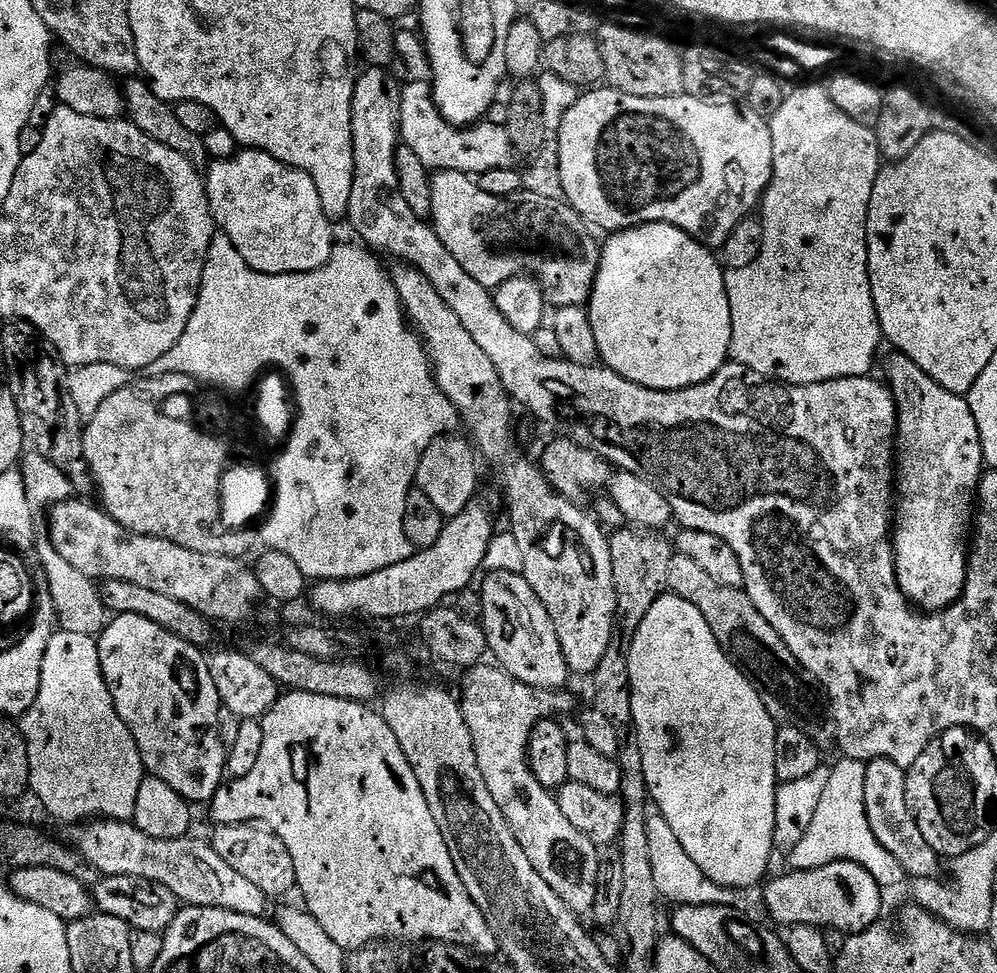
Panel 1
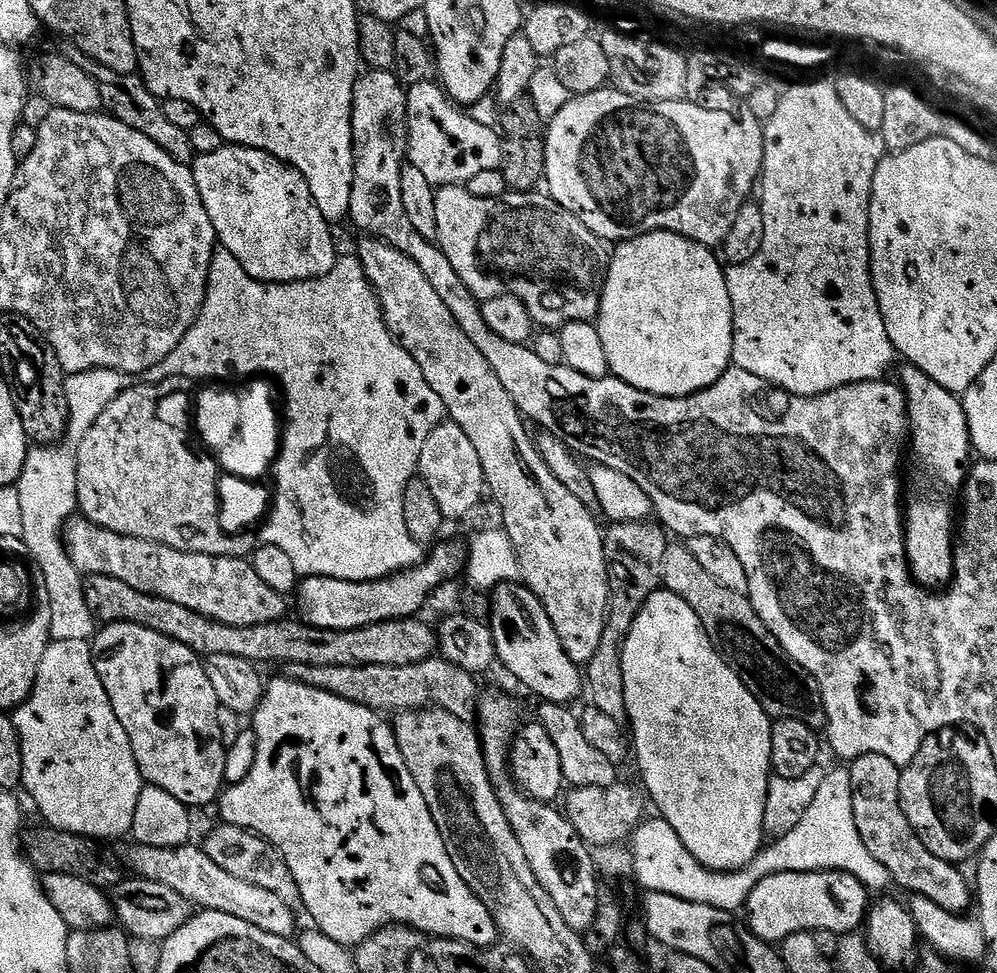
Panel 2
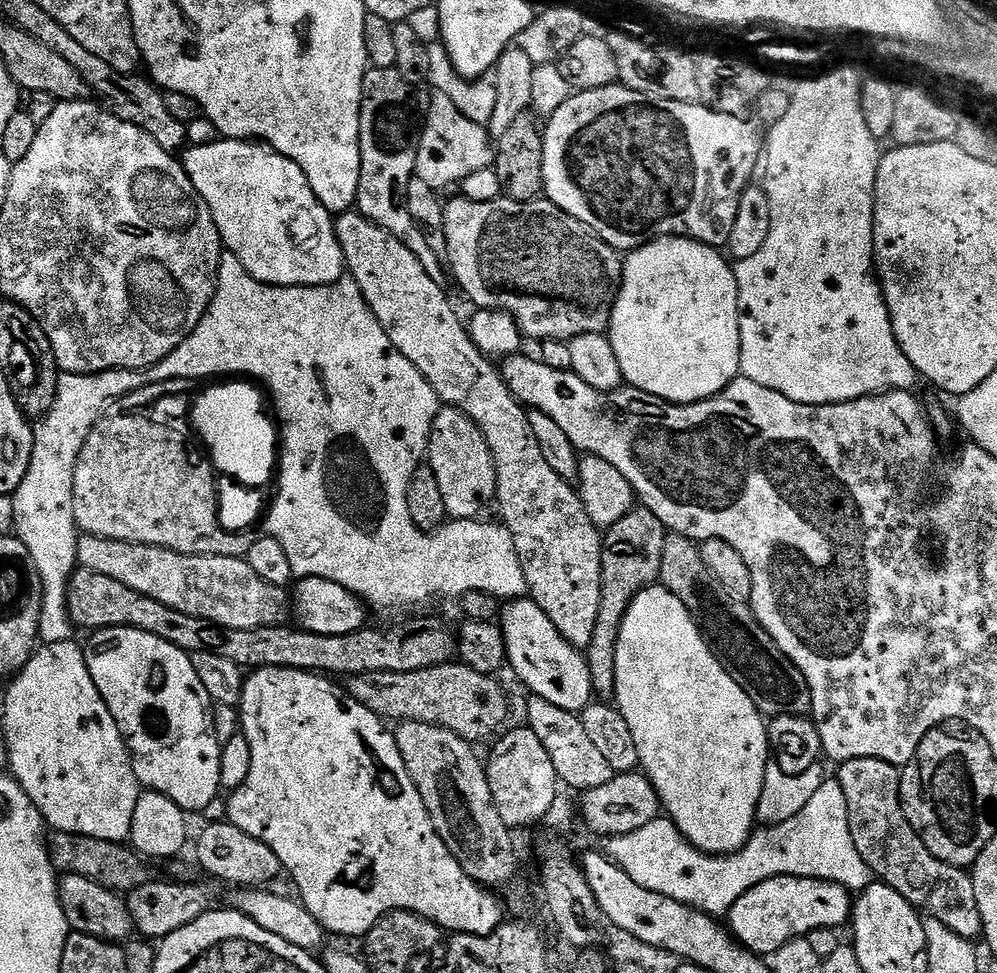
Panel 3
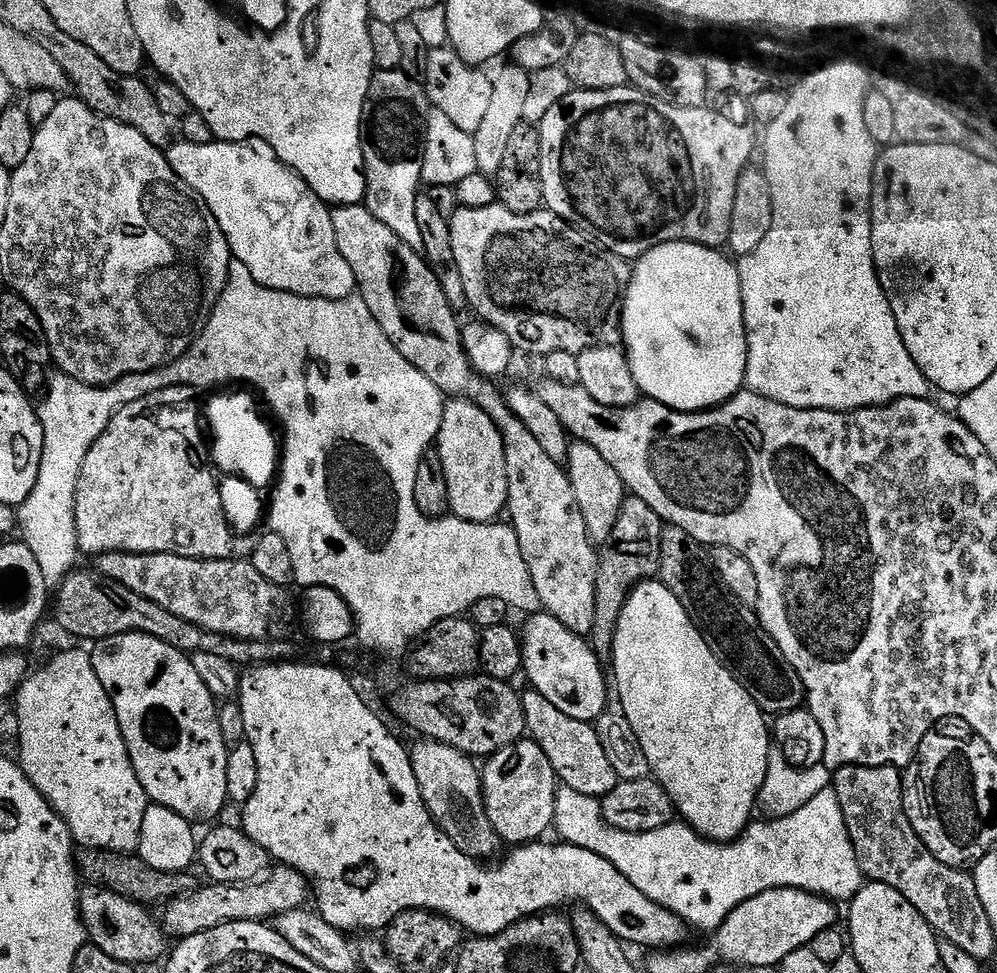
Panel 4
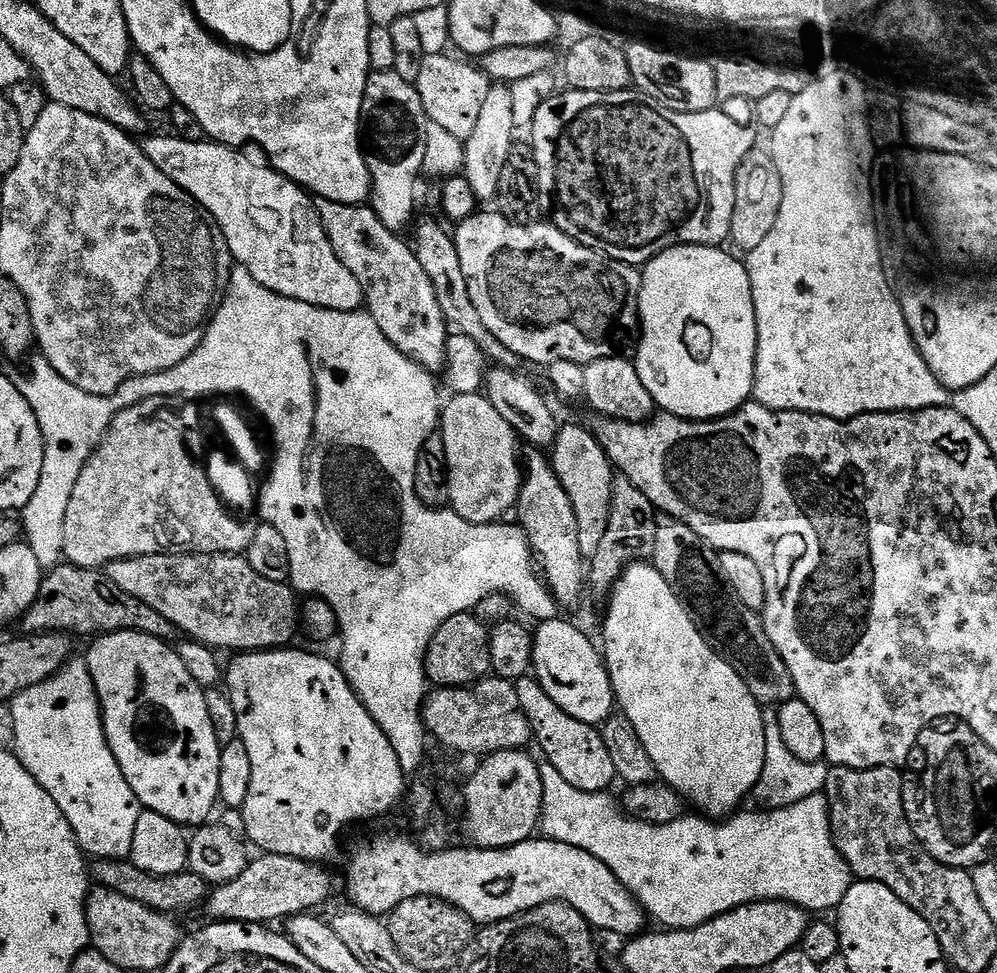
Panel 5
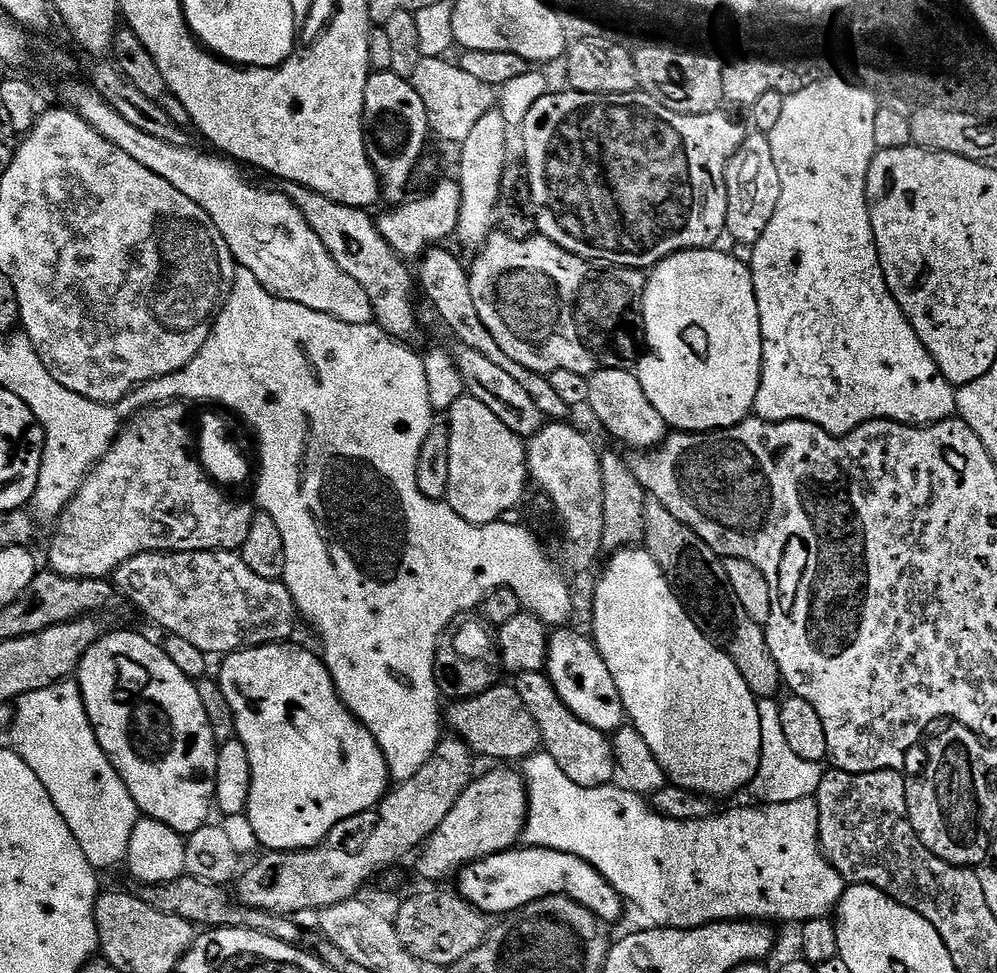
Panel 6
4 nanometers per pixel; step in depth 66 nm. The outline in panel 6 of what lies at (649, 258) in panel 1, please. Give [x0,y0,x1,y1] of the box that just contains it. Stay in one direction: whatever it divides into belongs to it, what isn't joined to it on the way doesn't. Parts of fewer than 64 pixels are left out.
[634,247,762,432]

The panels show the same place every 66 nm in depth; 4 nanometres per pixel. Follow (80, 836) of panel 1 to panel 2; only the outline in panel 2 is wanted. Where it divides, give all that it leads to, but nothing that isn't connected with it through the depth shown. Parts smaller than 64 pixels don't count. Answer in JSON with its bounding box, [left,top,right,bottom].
[128,842,296,938]

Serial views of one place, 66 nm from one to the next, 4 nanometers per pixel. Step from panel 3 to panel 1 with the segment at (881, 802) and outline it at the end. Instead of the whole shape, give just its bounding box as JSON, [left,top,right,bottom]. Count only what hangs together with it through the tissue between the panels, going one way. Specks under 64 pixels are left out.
[866,760,941,879]

